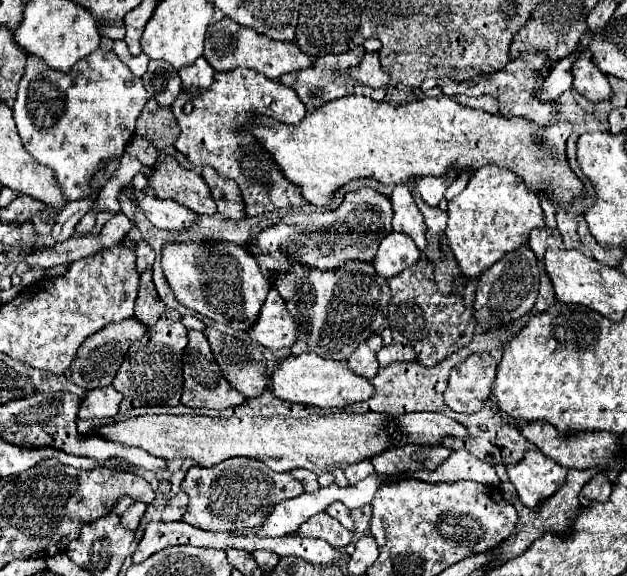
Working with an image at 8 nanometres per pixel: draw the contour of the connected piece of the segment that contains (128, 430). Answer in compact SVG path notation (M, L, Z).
M334 414L334 416L134 416L102 424L94 428L94 434L116 444L136 446L152 456L166 460L192 458L198 466L212 468L222 460L244 456L254 458L270 466L274 472L290 472L294 468L306 468L314 474L332 472L332 468L346 468L364 458L372 458L390 448L386 424L390 416L384 414Z

